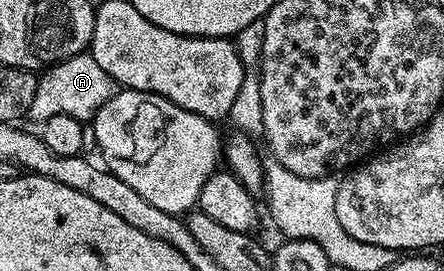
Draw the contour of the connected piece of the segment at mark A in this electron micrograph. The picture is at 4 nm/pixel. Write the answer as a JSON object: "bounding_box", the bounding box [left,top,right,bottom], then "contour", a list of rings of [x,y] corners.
{"bounding_box":[28,51,119,123],"contour":[[[85,51],[65,59],[62,63],[54,64],[39,76],[28,115],[36,123],[62,115],[76,117],[86,123],[93,120],[95,113],[107,104],[119,89],[118,82],[111,74],[106,73],[96,59]]]}

